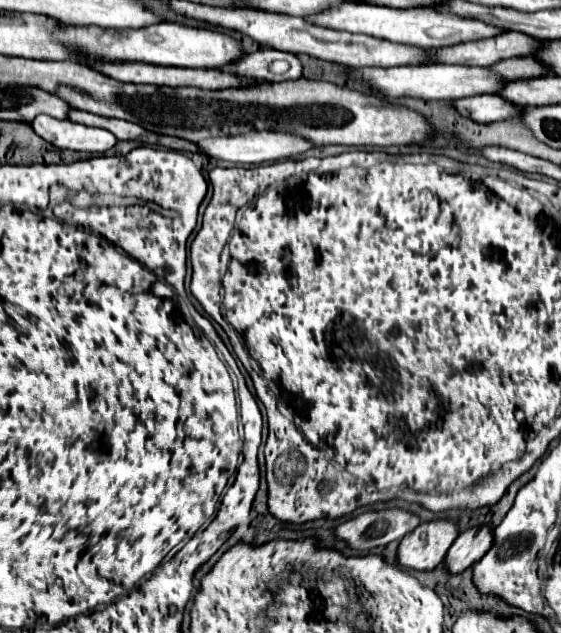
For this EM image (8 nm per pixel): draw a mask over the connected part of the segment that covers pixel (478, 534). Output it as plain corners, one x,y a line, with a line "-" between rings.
474,527
458,535
448,553
444,555
444,569
450,575
458,575
472,567
488,551
492,543
492,531
488,527

